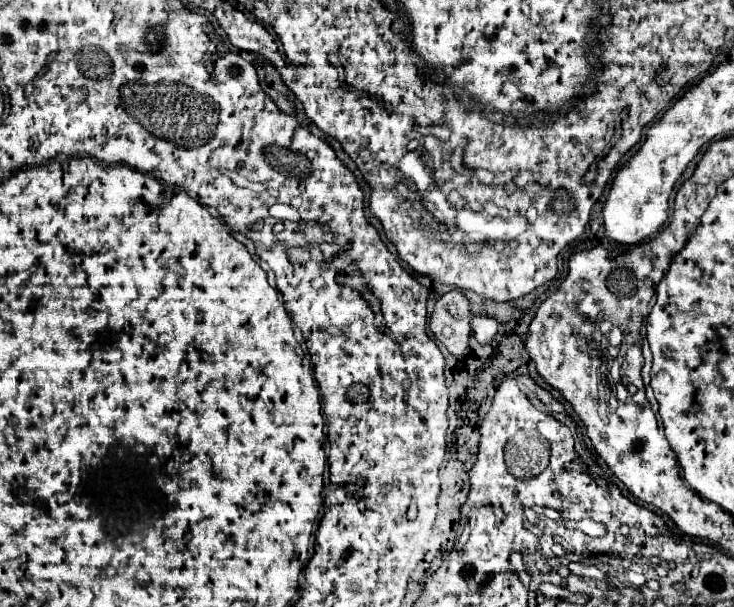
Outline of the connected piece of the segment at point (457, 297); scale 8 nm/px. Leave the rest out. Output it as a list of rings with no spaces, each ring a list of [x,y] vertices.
[[[455,289],[439,297],[435,311],[431,313],[429,327],[451,355],[463,357],[471,335],[471,311],[465,295]]]

